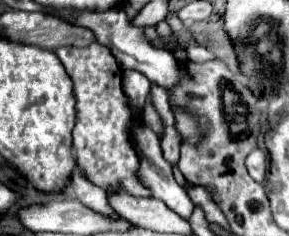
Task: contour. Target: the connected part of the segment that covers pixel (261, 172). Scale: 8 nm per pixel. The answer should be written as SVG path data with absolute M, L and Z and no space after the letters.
M255 149L255 151L247 157L247 169L249 169L249 175L251 175L255 181L259 181L259 183L265 181L267 159L269 159L269 155L267 155L265 149Z

